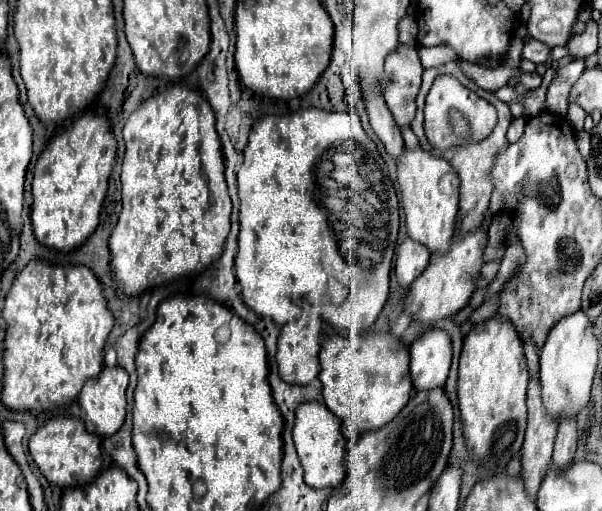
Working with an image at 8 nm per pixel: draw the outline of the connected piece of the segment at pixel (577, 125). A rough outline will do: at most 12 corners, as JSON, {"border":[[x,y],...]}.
{"border":[[576,104],[568,106],[568,118],[570,126],[576,132],[582,130],[584,108]]}

